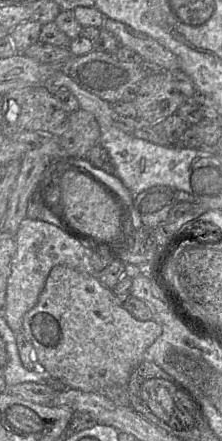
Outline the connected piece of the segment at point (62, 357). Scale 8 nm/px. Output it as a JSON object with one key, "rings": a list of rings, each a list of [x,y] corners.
{"rings":[[[57,265],[51,269],[37,304],[25,314],[22,331],[32,343],[42,371],[69,388],[103,393],[105,387],[127,384],[135,367],[146,359],[148,348],[162,334],[162,327],[155,320],[135,319],[113,291],[98,280],[97,274]]]}

